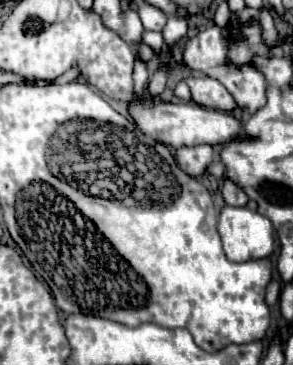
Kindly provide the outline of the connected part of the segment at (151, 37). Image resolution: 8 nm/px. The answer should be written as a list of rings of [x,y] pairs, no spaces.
[[[144,30],[144,32],[142,32],[142,40],[144,40],[146,44],[150,44],[150,46],[156,50],[156,54],[160,54],[162,44],[164,44],[164,38],[162,38],[162,34],[160,34],[160,32],[150,32],[150,30]]]

